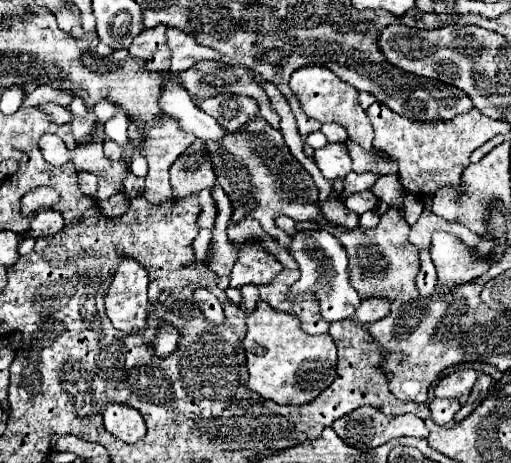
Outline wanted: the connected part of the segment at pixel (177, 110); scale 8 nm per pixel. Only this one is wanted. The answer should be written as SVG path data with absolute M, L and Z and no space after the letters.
M163 72L163 88L159 98L159 108L163 116L173 118L181 130L195 134L201 140L221 140L225 130L217 124L217 120L205 112L201 112L189 92L179 84L175 76Z

